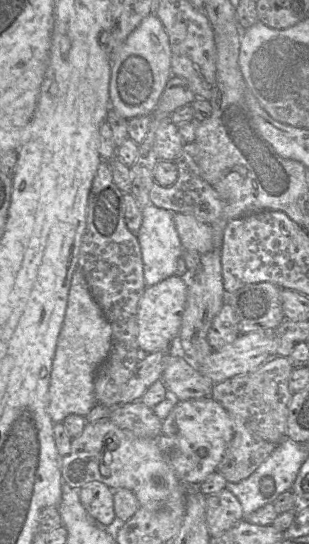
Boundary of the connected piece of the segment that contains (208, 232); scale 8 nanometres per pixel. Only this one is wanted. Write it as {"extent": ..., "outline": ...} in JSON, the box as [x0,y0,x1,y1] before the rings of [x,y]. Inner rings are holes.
{"extent":[174,213,213,255],"outline":[[[174,213],[174,223],[183,250],[193,250],[202,255],[213,249],[213,232],[210,224],[184,213]]]}

